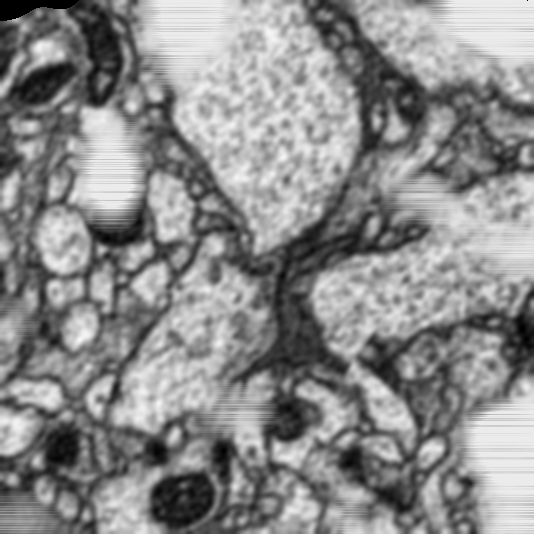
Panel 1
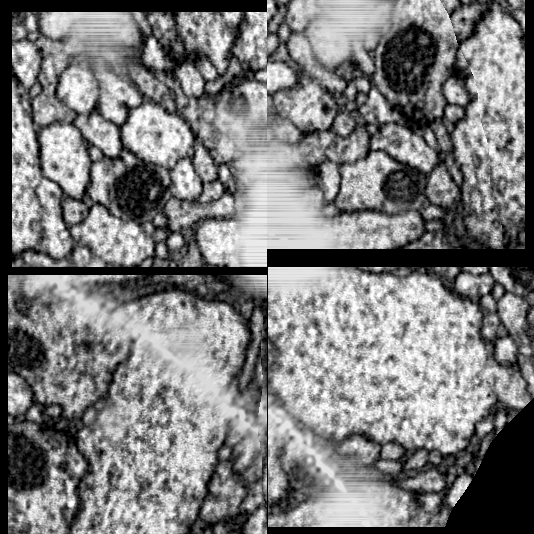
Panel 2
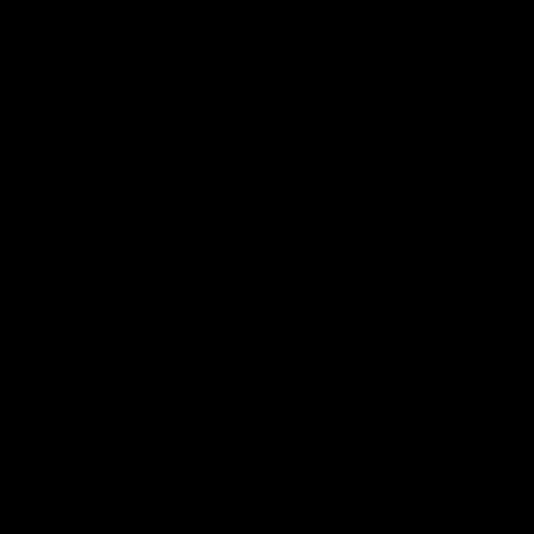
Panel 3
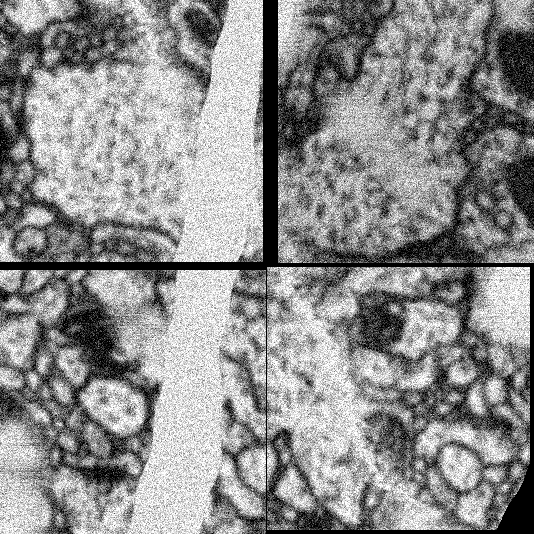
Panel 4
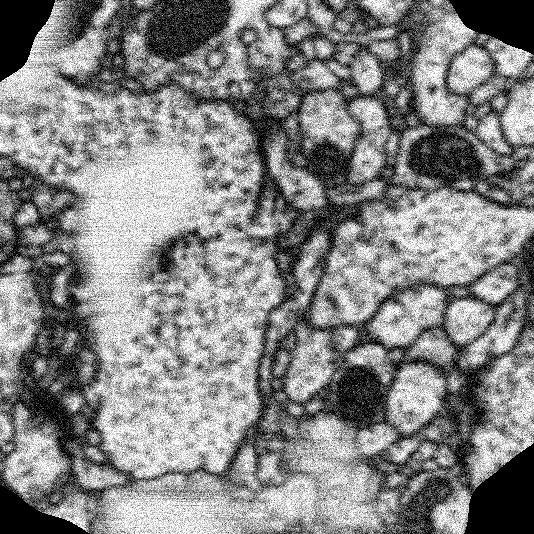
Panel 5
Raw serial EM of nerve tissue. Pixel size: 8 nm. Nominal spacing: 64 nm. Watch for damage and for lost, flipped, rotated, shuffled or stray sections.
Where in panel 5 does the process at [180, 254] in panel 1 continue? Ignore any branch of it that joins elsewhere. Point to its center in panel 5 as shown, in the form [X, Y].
[344, 338]

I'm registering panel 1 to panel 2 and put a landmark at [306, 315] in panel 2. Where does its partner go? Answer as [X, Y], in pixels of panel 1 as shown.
[285, 194]

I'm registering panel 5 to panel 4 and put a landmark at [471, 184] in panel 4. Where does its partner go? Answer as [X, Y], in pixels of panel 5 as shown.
[180, 85]

